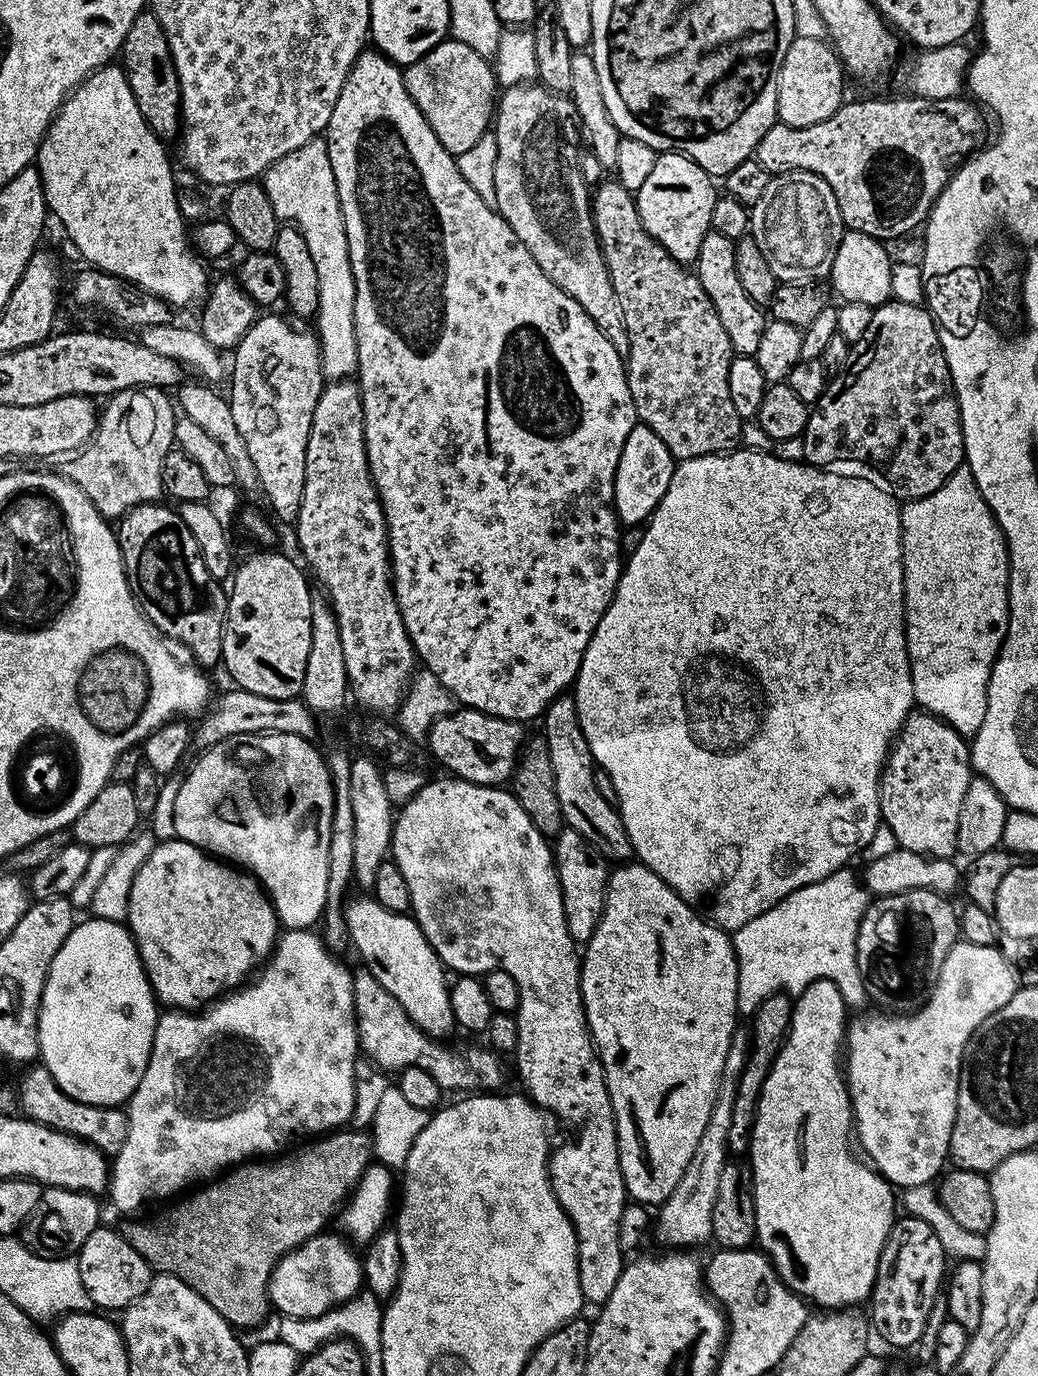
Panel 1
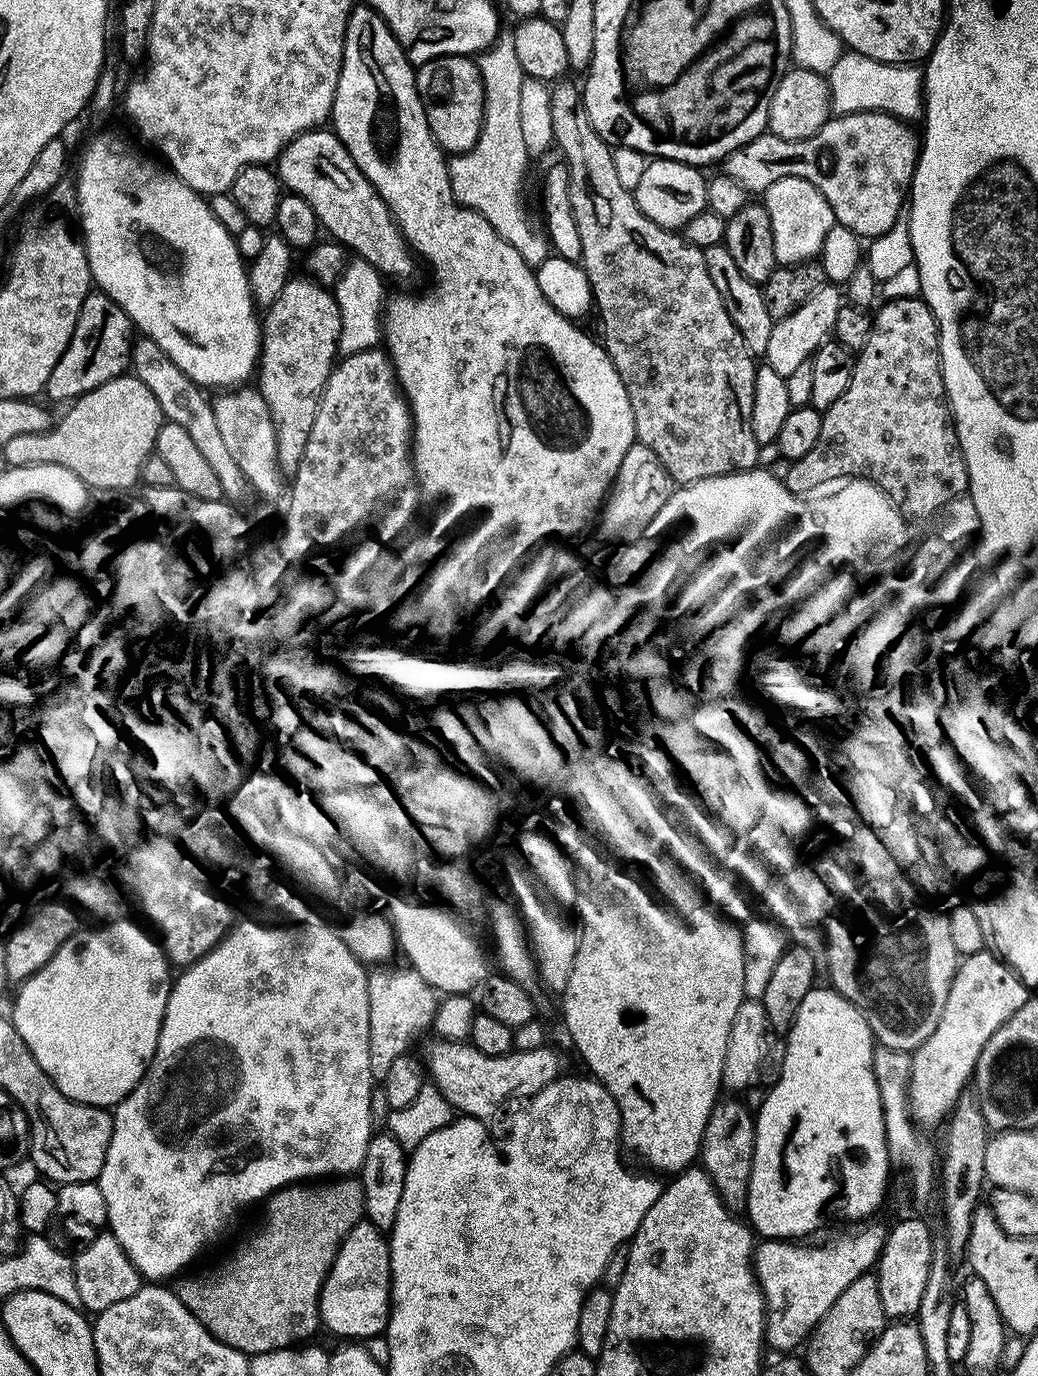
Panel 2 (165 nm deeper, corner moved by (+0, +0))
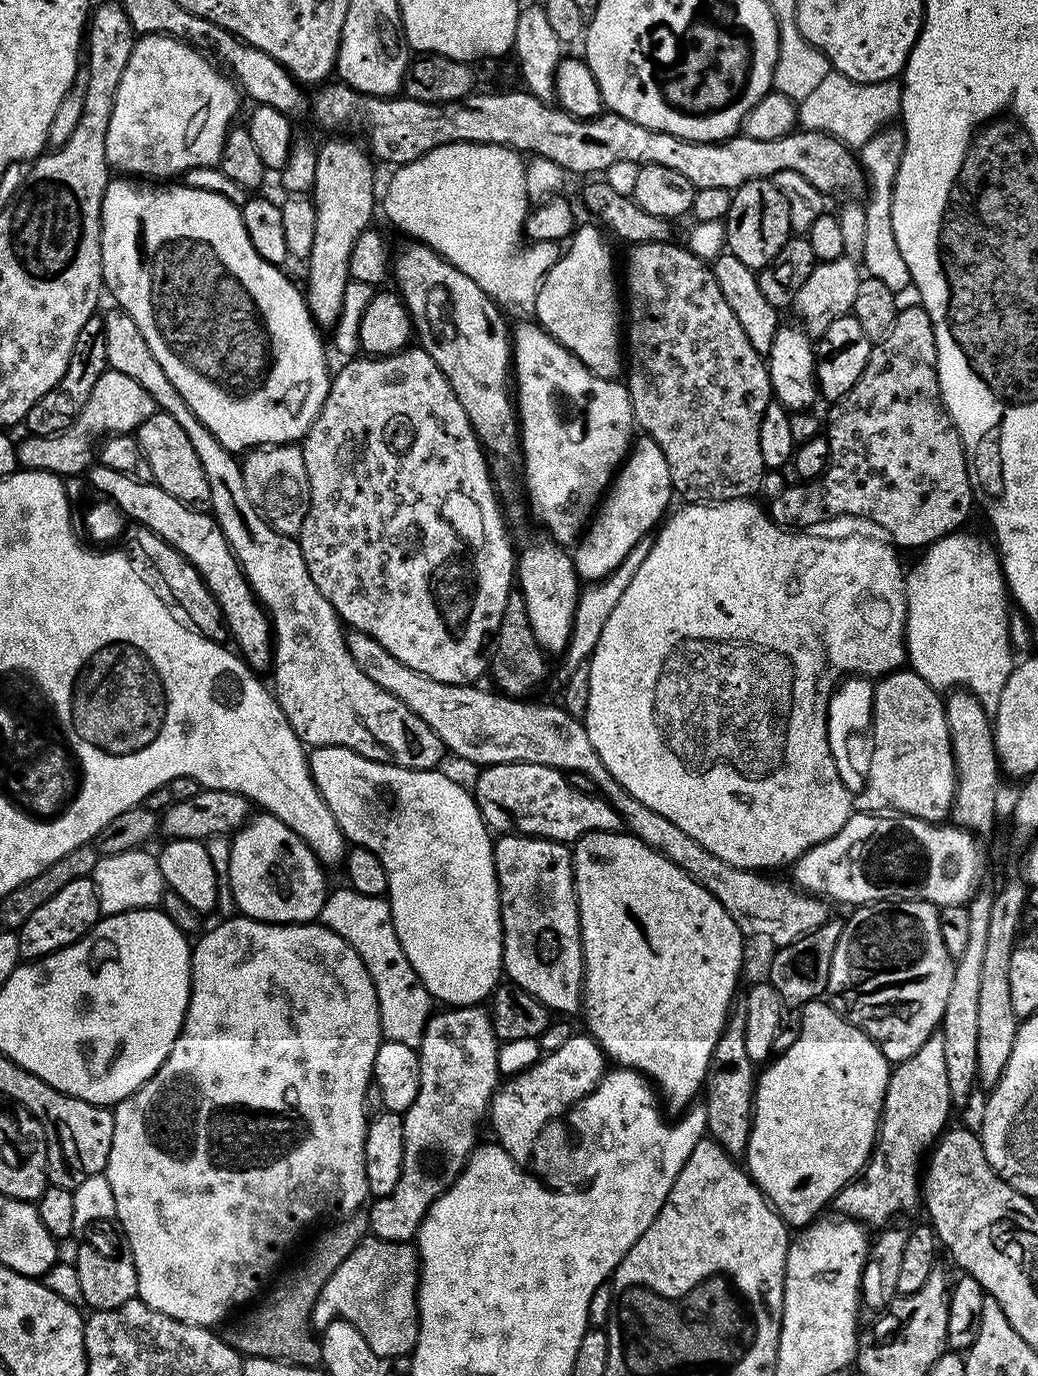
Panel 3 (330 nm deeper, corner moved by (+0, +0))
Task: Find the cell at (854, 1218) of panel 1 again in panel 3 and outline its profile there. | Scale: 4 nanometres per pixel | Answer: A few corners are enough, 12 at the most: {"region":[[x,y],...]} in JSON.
{"region":[[827,1002],[759,1073],[746,1171],[812,1222],[876,1144],[890,1061]]}

